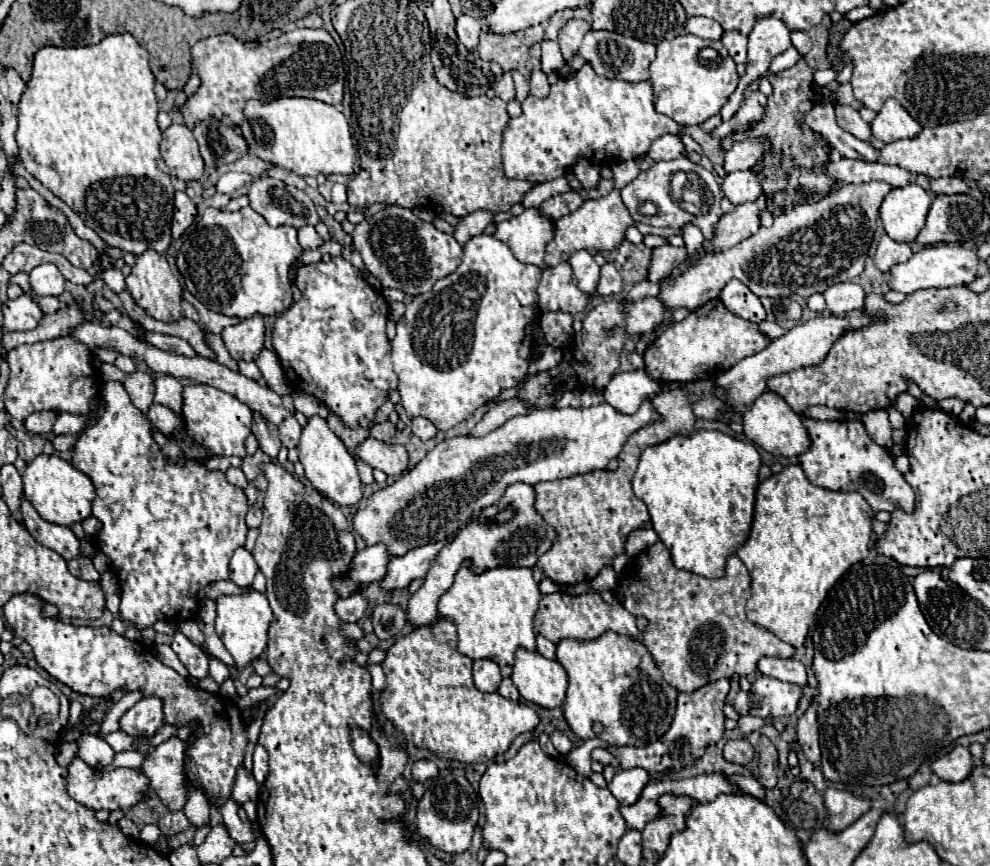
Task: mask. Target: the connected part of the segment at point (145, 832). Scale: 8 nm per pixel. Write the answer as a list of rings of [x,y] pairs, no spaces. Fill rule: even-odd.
[[[146,825],[140,831],[139,840],[145,845],[153,846],[160,837],[161,831],[156,825]]]

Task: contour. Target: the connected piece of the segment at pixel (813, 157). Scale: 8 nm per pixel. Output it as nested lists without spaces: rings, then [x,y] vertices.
[[[801,57],[797,65],[791,69],[785,69],[781,73],[775,73],[771,79],[773,93],[769,95],[769,103],[765,109],[765,119],[757,123],[753,129],[743,131],[743,133],[731,133],[727,139],[723,139],[723,149],[731,149],[735,141],[747,139],[747,137],[759,137],[759,135],[769,135],[771,137],[771,153],[759,163],[761,173],[763,173],[763,193],[777,193],[773,201],[769,201],[769,207],[773,209],[775,205],[795,205],[803,201],[803,193],[795,193],[797,187],[803,187],[805,191],[829,191],[835,181],[823,173],[819,167],[829,159],[829,143],[825,141],[823,135],[807,131],[799,125],[799,117],[807,113],[813,105],[819,103],[819,97],[813,89],[813,71],[807,67],[805,59]]]

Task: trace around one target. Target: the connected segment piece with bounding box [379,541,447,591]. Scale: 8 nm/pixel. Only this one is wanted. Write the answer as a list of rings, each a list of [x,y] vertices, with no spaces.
[[[439,541],[439,543],[429,543],[417,549],[411,549],[407,555],[403,557],[391,557],[391,561],[387,563],[387,573],[385,577],[379,581],[379,587],[383,591],[399,591],[409,587],[409,583],[413,579],[423,579],[427,575],[427,569],[431,565],[431,561],[435,559],[437,551],[445,545],[447,541]]]

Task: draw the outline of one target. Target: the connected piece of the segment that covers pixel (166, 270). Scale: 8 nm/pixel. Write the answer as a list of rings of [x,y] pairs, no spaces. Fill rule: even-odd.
[[[147,249],[147,253],[141,253],[135,261],[135,265],[131,267],[131,275],[125,279],[127,283],[127,291],[131,293],[133,301],[143,307],[151,317],[159,319],[159,321],[177,321],[181,319],[183,311],[181,311],[181,285],[177,281],[177,277],[171,273],[171,267],[165,259],[165,255],[155,253],[153,249]]]

